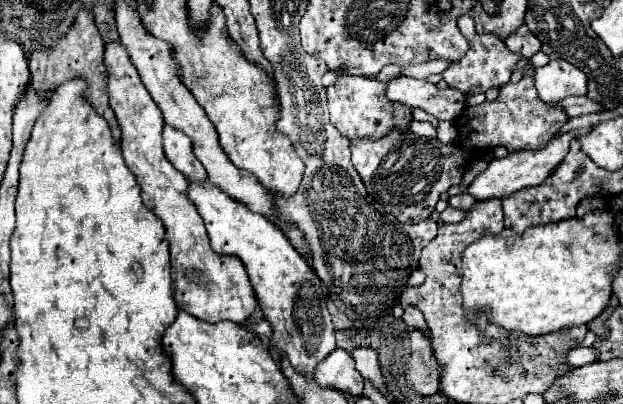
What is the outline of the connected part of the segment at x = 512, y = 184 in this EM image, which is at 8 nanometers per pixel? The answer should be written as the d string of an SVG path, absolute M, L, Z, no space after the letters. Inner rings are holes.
M582 128L582 130L572 130L572 132L566 132L562 136L556 136L552 138L544 148L532 152L516 152L516 154L508 154L506 158L494 158L488 168L484 172L480 172L474 182L468 186L468 194L474 198L474 200L490 200L490 198L506 198L522 188L528 188L528 186L538 186L540 182L544 182L548 178L548 174L552 174L552 170L562 162L564 154L568 154L568 146L570 146L570 140L576 138L578 134L586 134L590 128Z

